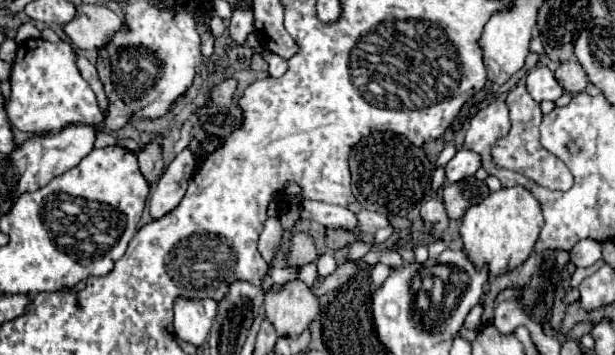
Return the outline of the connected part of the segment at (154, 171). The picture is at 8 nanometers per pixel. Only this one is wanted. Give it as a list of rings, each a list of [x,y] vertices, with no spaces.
[[[147,143],[145,147],[141,147],[137,151],[137,157],[139,157],[141,173],[145,175],[145,179],[155,183],[159,179],[159,175],[163,173],[163,151],[161,151],[161,145]]]

